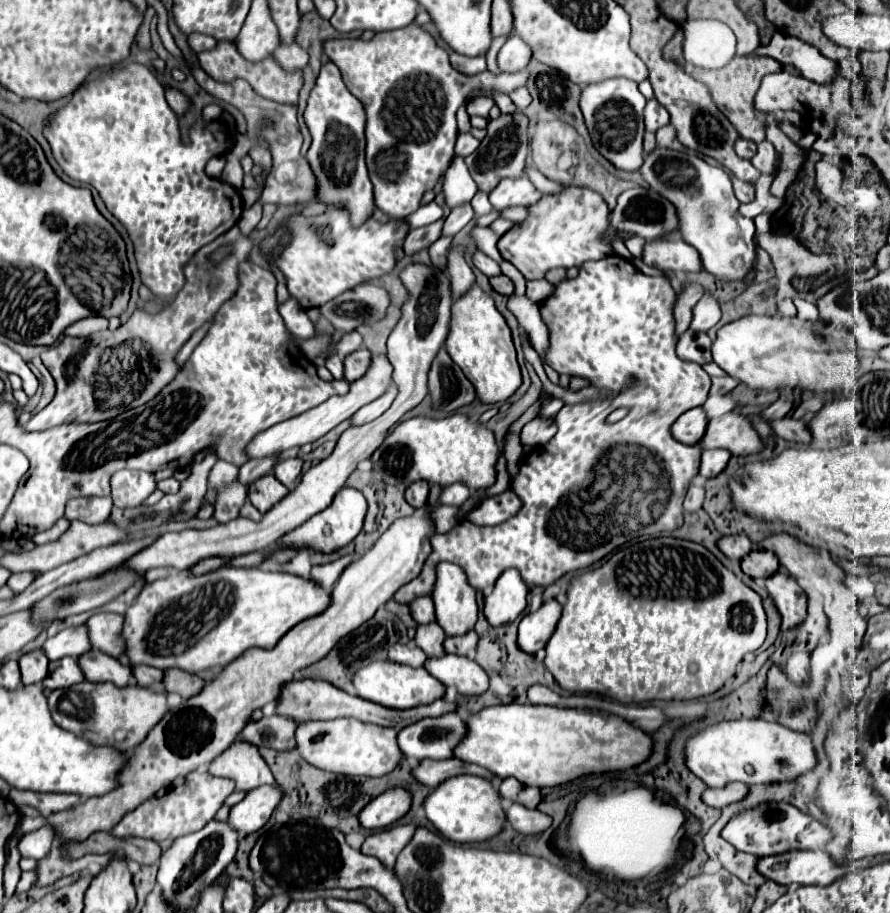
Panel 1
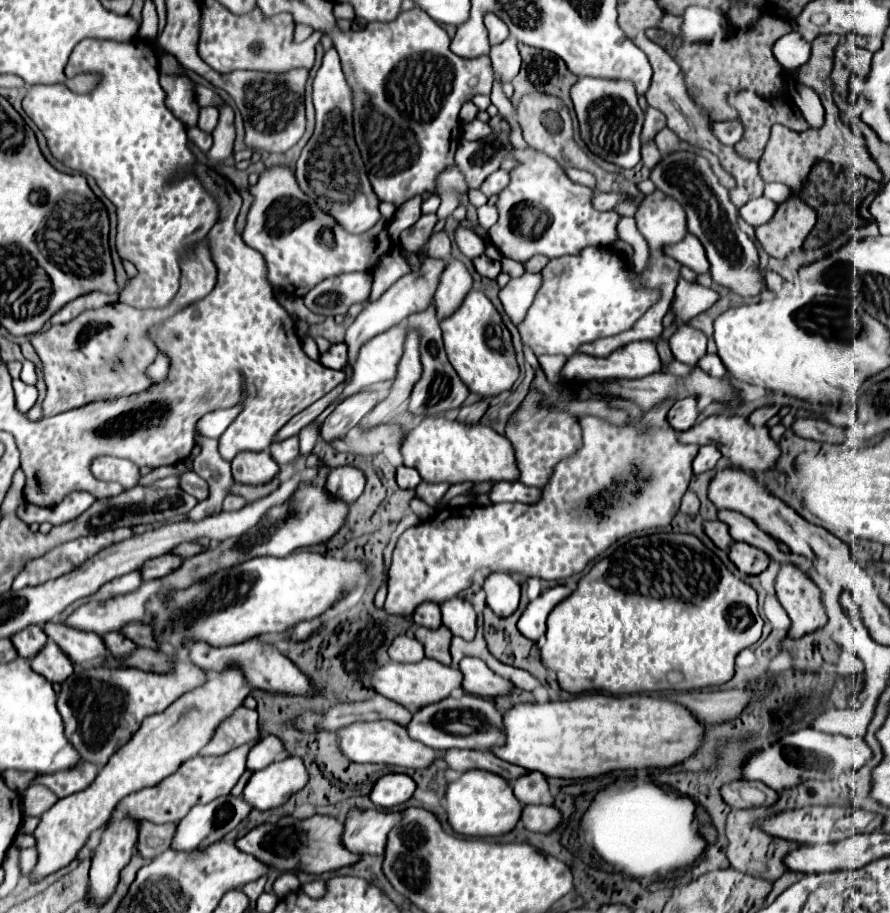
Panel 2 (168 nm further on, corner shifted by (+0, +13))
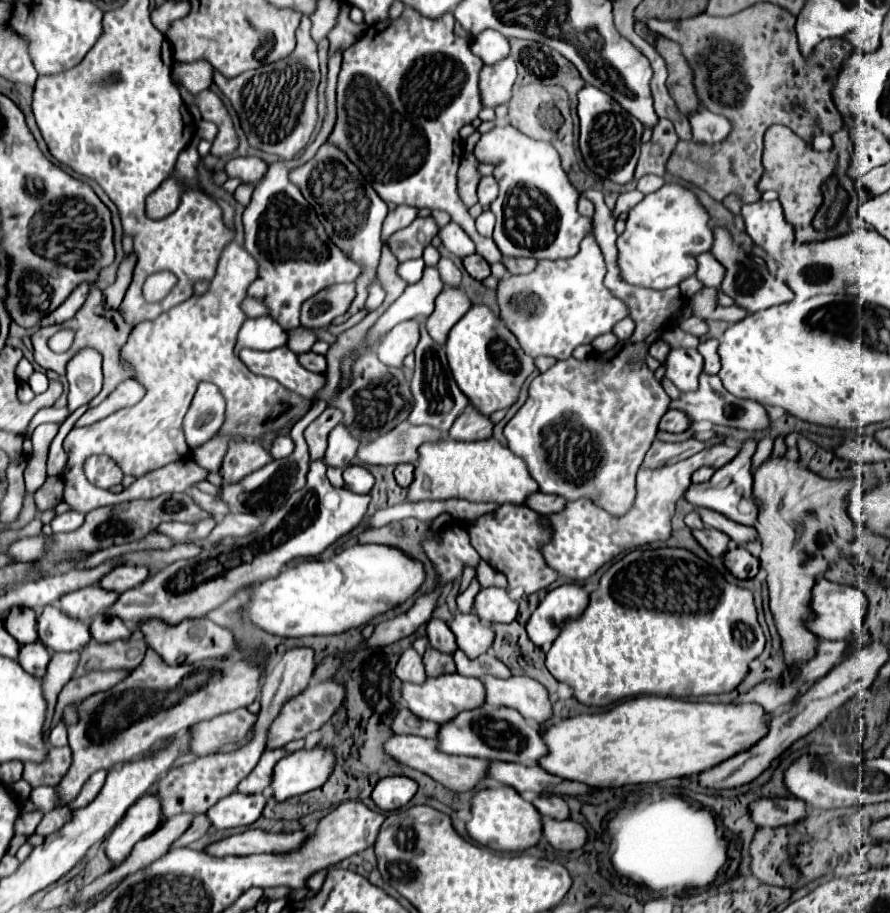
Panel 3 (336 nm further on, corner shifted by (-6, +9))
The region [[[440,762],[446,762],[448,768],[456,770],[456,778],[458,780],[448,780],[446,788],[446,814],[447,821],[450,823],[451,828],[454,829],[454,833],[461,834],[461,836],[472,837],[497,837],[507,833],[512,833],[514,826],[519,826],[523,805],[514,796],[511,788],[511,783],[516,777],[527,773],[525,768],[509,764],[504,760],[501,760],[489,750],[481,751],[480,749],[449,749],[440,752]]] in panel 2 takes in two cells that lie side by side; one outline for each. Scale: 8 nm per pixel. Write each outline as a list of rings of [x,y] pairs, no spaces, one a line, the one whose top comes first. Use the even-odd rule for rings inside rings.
[[[449,749],[440,752],[440,762],[446,762],[448,768],[456,770],[454,774],[464,773],[467,770],[480,769],[501,776],[508,783],[516,777],[527,773],[525,768],[509,764],[501,760],[489,750],[480,749]]]
[[[473,769],[456,774],[458,780],[448,780],[446,788],[446,814],[454,833],[461,836],[497,837],[512,833],[514,826],[519,826],[523,805],[514,796],[511,783],[501,776],[486,770]]]

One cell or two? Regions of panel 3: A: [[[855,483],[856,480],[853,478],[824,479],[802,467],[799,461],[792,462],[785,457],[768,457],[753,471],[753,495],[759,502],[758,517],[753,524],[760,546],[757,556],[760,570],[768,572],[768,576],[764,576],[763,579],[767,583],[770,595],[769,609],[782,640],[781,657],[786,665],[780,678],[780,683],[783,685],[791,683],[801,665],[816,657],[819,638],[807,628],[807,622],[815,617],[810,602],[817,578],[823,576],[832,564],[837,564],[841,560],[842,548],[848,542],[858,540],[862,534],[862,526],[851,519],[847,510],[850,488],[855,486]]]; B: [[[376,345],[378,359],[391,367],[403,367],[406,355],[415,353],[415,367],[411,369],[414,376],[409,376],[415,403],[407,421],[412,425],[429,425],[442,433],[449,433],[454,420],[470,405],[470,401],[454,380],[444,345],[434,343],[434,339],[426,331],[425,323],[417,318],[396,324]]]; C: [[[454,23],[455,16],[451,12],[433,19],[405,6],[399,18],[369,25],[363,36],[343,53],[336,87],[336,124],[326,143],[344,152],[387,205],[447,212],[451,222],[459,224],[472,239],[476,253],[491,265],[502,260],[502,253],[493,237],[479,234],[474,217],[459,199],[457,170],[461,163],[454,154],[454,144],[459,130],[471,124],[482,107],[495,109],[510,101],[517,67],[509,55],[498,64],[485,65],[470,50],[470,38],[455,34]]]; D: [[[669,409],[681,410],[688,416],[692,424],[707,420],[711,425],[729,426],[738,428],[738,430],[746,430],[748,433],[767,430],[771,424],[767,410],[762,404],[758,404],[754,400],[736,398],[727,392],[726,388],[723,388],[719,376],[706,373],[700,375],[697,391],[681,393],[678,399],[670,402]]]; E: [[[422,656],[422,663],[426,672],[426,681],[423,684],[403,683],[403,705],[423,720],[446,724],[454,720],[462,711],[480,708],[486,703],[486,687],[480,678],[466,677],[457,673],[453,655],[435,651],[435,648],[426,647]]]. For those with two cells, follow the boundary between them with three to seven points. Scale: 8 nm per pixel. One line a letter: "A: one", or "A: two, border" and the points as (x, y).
A: one
B: two, border (422, 322), (419, 327), (419, 339), (415, 345), (415, 352)
C: two, border (485, 65), (479, 70), (477, 81), (479, 99), (483, 106)
D: one
E: two, border (456, 673), (444, 673), (427, 677)

